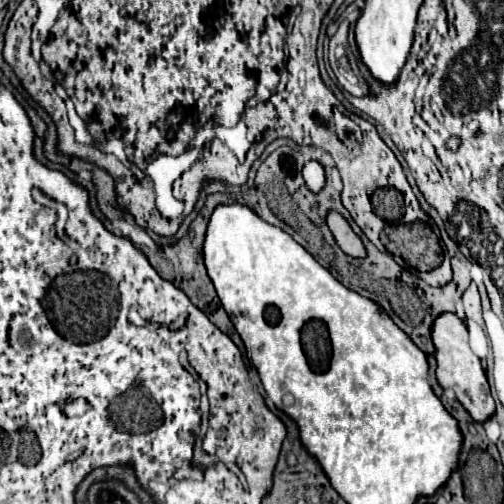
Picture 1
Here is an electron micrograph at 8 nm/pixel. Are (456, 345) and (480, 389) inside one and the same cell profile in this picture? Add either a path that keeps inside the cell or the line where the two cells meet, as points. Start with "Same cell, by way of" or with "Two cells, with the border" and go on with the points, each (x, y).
Same cell, by way of (469, 368)

